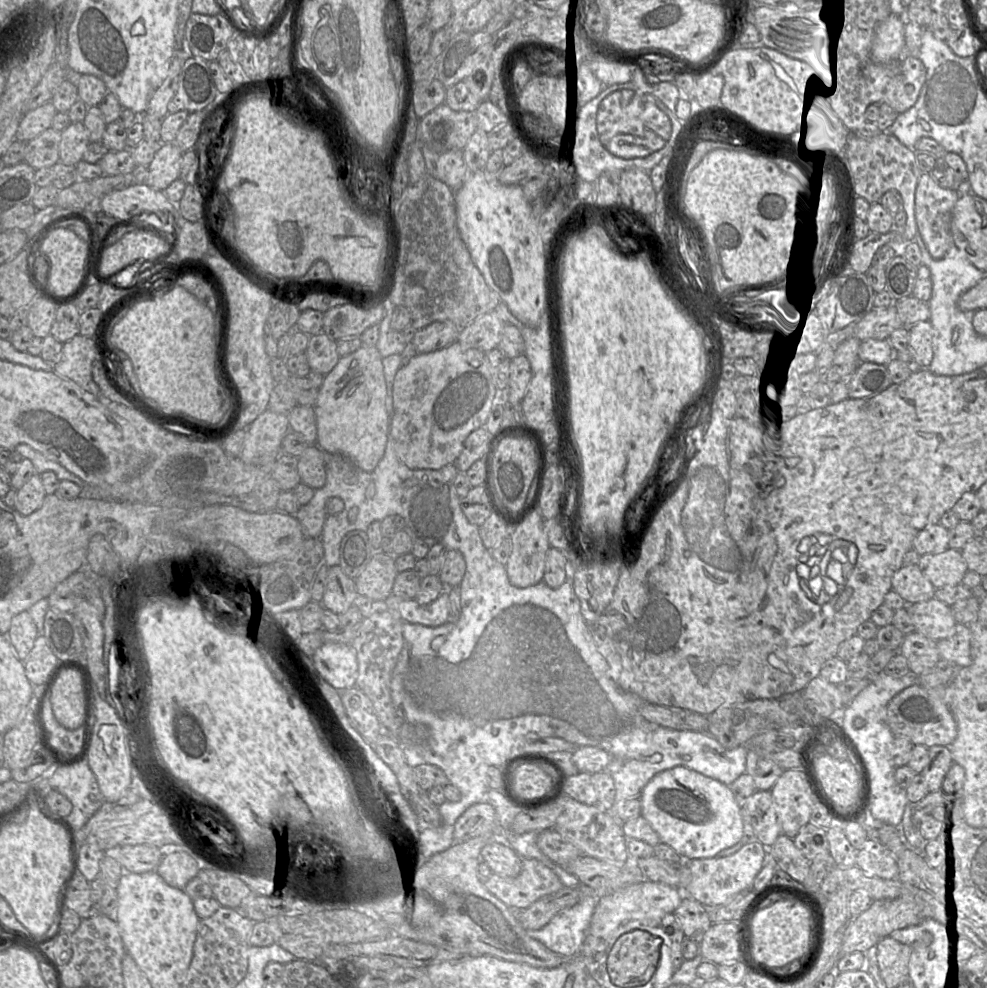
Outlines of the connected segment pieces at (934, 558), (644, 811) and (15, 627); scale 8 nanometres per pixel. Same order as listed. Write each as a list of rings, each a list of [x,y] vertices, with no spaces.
[[[950,547],[940,553],[921,555],[917,565],[936,589],[961,584],[968,571],[961,551]]]
[[[677,766],[655,775],[639,795],[641,816],[658,834],[660,842],[673,848],[684,860],[716,857],[719,852],[737,844],[743,836],[741,807],[729,786],[686,767]]]
[[[22,611],[12,618],[7,638],[18,657],[24,660],[33,648],[39,634],[31,615],[28,611]]]

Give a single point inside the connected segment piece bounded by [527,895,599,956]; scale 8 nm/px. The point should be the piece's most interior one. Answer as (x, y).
(565, 933)

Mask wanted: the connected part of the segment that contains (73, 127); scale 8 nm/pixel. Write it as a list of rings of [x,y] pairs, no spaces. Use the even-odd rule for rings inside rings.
[[[71,123],[61,132],[59,162],[76,165],[82,160],[89,143],[89,134],[83,123]]]

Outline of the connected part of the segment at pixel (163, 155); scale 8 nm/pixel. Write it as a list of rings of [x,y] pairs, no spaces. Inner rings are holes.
[[[163,143],[148,166],[146,184],[155,190],[165,190],[180,177],[182,152],[173,143]]]

